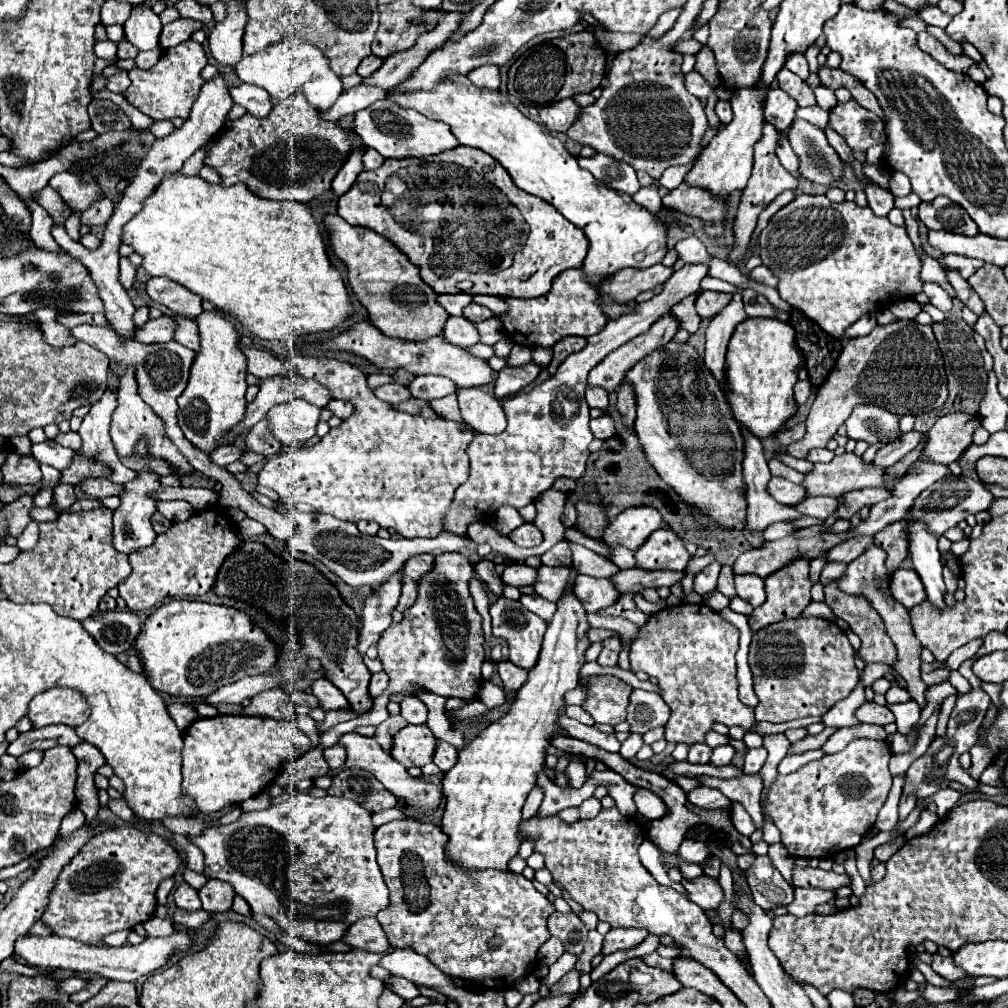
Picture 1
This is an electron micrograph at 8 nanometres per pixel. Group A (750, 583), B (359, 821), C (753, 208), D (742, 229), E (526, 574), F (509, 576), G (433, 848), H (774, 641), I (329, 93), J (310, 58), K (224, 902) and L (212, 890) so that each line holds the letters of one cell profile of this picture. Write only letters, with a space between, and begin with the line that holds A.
A
B
C D
E F
G
H
I J
K L

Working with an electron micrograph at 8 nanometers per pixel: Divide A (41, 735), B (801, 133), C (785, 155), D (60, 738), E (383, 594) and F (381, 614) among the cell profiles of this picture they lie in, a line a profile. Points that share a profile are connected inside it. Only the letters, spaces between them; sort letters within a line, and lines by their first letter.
A D
B
C
E F

